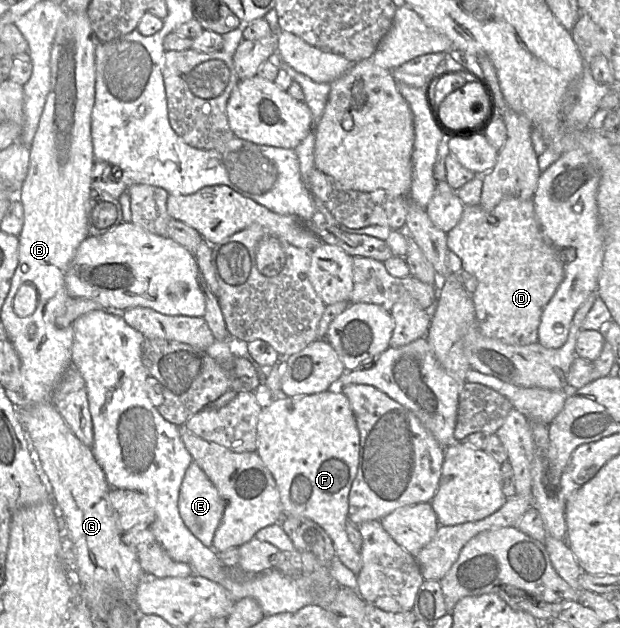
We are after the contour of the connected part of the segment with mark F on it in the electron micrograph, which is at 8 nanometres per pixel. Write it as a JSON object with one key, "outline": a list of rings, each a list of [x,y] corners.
{"outline":[[[336,388],[272,401],[258,417],[256,452],[276,482],[283,516],[304,517],[320,525],[333,542],[336,558],[358,575],[362,558],[348,539],[346,523],[360,437],[347,397]]]}

